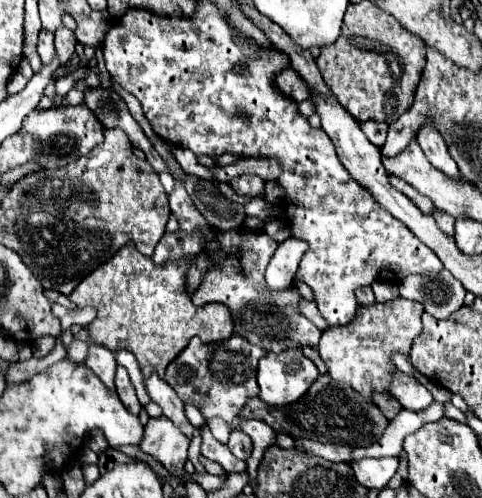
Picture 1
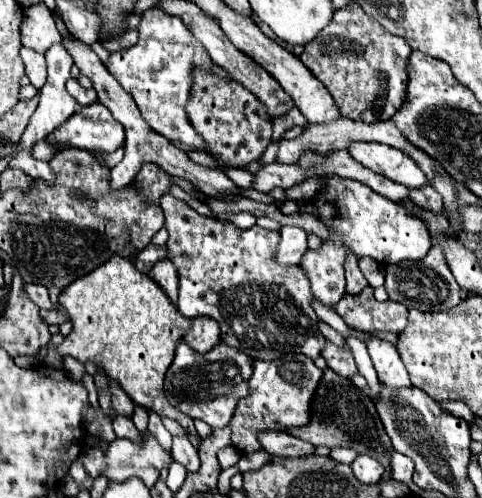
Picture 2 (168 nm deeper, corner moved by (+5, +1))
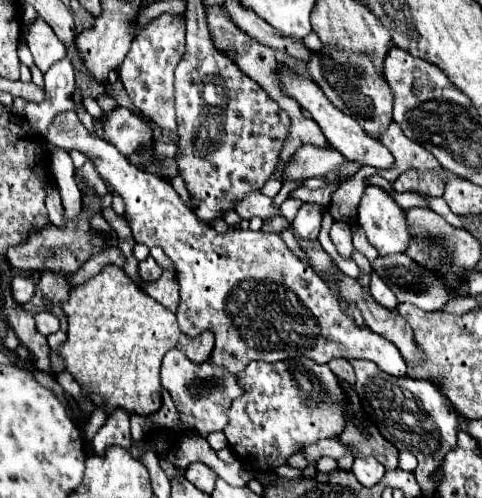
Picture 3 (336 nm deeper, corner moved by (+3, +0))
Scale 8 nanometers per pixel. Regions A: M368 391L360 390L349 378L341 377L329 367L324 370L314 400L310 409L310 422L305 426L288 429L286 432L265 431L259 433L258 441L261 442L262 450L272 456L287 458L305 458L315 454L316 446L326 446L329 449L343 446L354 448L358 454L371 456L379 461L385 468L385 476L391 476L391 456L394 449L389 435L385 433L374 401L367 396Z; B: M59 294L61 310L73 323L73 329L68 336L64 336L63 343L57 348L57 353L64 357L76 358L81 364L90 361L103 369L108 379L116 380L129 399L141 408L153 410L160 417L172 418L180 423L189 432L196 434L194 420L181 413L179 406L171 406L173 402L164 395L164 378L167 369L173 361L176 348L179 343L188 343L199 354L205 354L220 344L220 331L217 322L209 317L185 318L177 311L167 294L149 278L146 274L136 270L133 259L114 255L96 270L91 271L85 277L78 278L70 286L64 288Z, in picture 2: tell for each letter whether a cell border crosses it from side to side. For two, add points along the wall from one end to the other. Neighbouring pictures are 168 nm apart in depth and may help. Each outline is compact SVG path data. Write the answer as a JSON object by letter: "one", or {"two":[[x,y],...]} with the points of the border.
{"A":{"two":[[287,433],[305,439],[315,446]]},"B":"one"}

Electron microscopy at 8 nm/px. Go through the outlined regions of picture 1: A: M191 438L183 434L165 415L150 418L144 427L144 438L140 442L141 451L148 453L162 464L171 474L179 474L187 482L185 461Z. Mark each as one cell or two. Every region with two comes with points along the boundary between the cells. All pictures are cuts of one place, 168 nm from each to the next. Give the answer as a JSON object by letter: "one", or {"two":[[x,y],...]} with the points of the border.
{"A":"one"}

